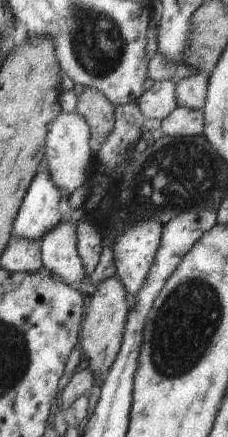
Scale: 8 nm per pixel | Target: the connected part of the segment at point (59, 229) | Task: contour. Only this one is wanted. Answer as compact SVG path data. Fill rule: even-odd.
M73 220L59 222L43 235L39 244L42 265L77 291L86 292L88 281L77 251L77 226Z

